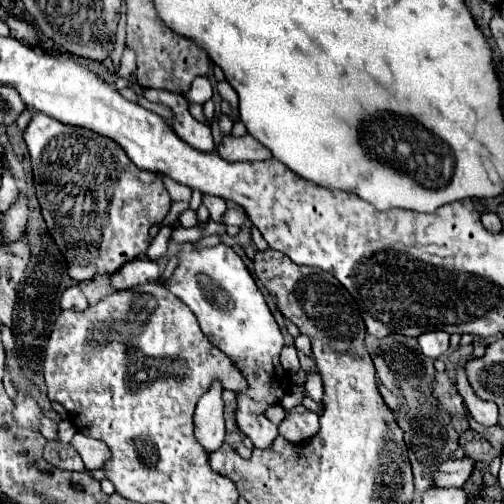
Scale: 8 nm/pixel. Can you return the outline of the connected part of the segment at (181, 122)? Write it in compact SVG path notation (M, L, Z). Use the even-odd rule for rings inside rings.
M142 88L142 96L154 104L162 104L172 110L172 128L174 132L192 148L202 150L202 152L212 152L214 150L214 140L210 134L210 128L188 112L188 102L180 94L172 94L168 90L146 90Z

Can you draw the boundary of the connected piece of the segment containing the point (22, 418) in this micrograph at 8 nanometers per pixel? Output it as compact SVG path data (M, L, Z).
M20 392L14 400L14 418L18 424L30 428L30 430L38 430L38 422L42 418L42 410L38 408L36 400L24 392Z

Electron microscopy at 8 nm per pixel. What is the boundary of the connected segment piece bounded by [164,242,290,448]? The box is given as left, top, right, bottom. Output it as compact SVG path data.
M186 242L178 256L180 256L180 264L172 272L172 276L164 282L164 286L194 312L194 316L198 318L198 324L200 324L204 336L210 340L210 344L214 344L218 350L222 350L248 380L248 388L242 392L236 392L236 402L238 402L236 426L240 428L240 432L244 436L248 436L252 440L254 448L270 448L272 440L276 440L276 436L278 436L278 426L272 424L264 416L264 412L266 412L266 408L280 404L280 400L284 398L284 394L290 386L290 378L288 378L290 374L284 368L280 368L280 350L284 348L284 338L280 334L280 328L278 328L270 308L266 306L266 300L264 300L262 292L258 290L246 264L230 246L218 244L214 248L196 250L192 242Z

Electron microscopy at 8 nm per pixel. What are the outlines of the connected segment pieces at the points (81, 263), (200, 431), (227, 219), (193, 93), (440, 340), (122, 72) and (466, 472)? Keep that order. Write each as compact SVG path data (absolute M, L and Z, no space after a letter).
M46 114L32 116L32 122L24 130L24 140L30 152L36 196L48 234L60 248L72 280L84 282L100 274L114 274L126 262L136 260L146 252L150 244L150 228L162 224L172 204L158 174L136 168L114 140L98 136L86 128L62 124Z
M212 384L210 390L198 400L194 412L194 436L200 446L212 454L224 444L224 402L222 402L222 386Z
M226 210L222 216L224 226L242 226L244 224L244 212L242 210Z
M198 76L192 82L192 88L190 88L186 98L192 100L192 102L198 102L198 104L204 104L206 100L210 100L212 98L212 86L210 86L208 78L206 76Z
M426 332L418 338L424 356L434 358L434 360L442 358L448 352L448 346L450 346L448 340L450 340L448 332Z
M126 46L126 48L124 48L124 54L122 54L122 58L120 58L120 70L118 70L118 76L128 78L134 70L136 70L136 56L134 56L132 50Z
M464 456L458 460L446 460L438 474L436 474L436 486L464 486L464 482L470 478L474 470L474 458Z

